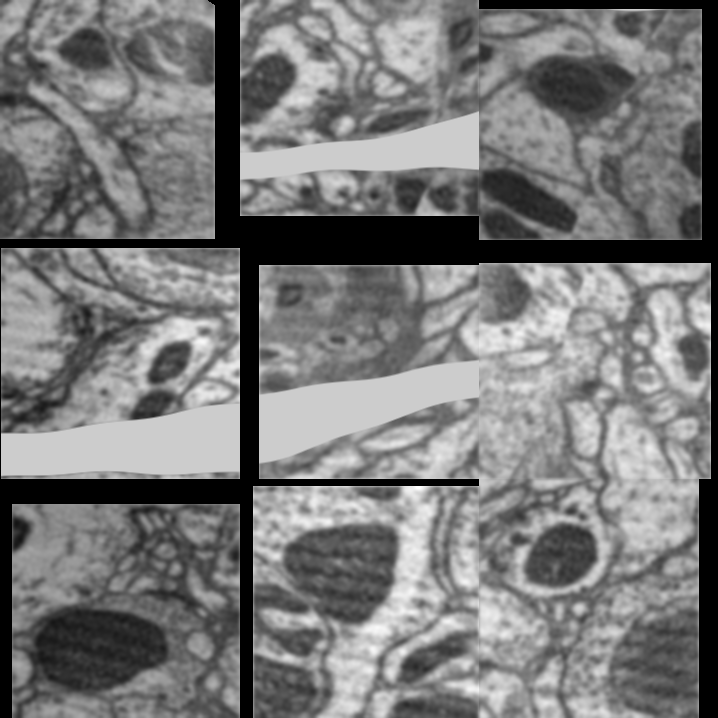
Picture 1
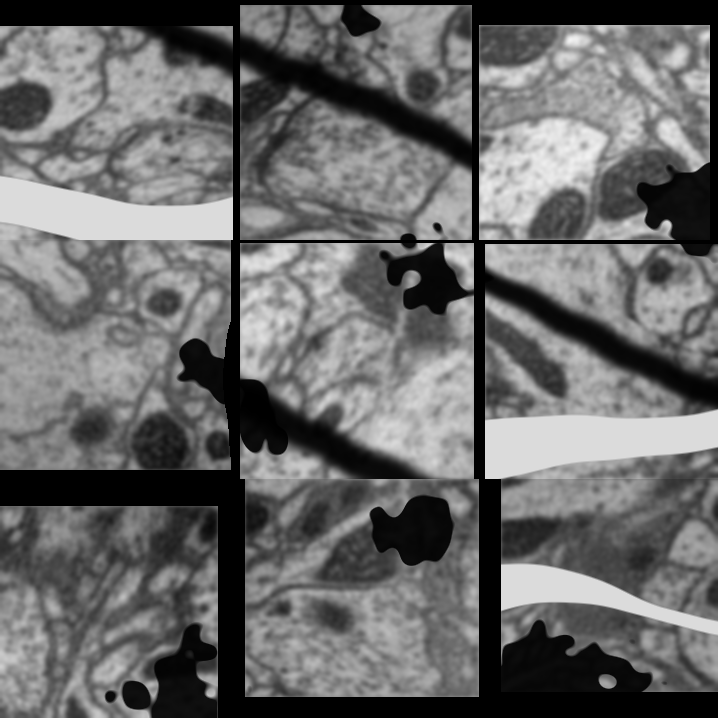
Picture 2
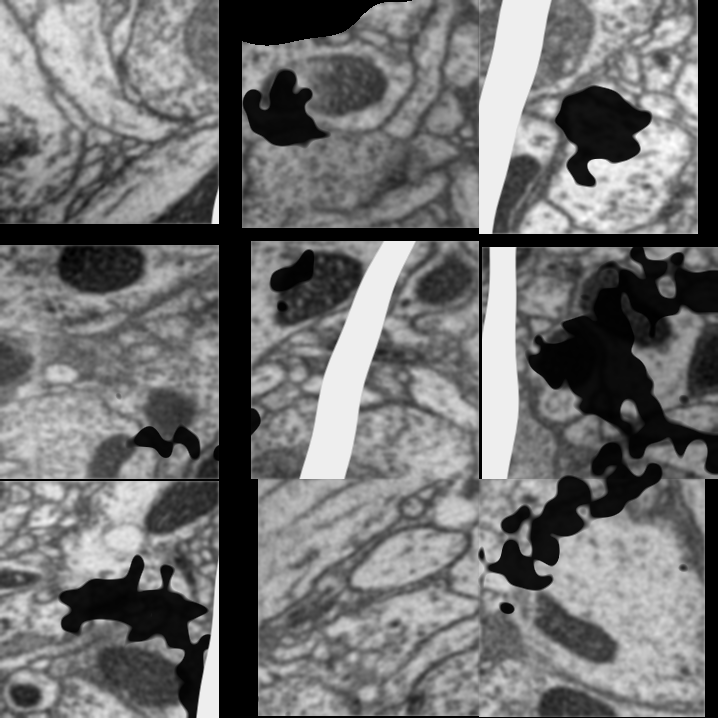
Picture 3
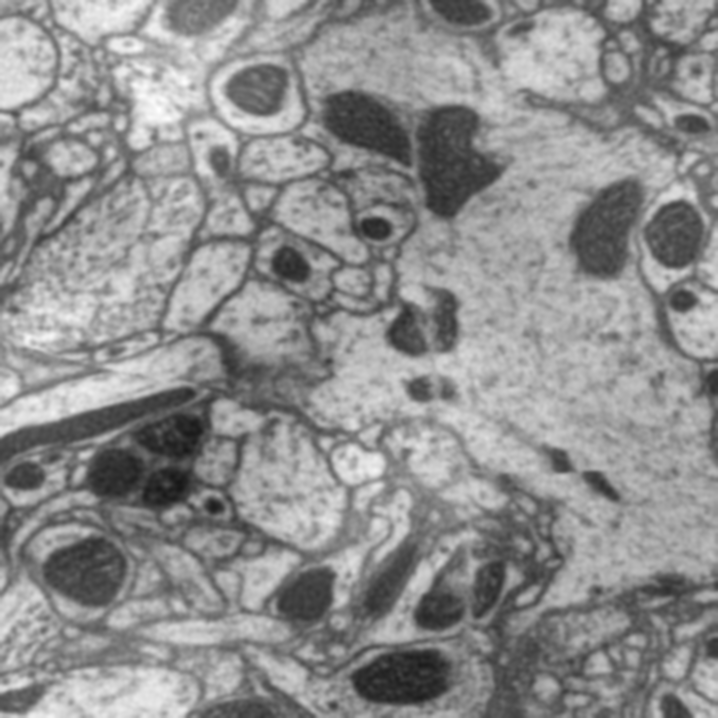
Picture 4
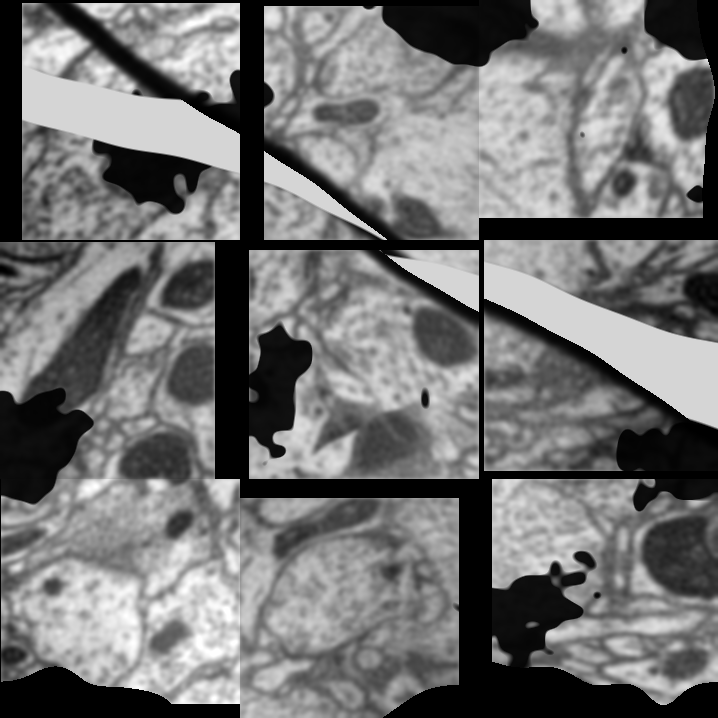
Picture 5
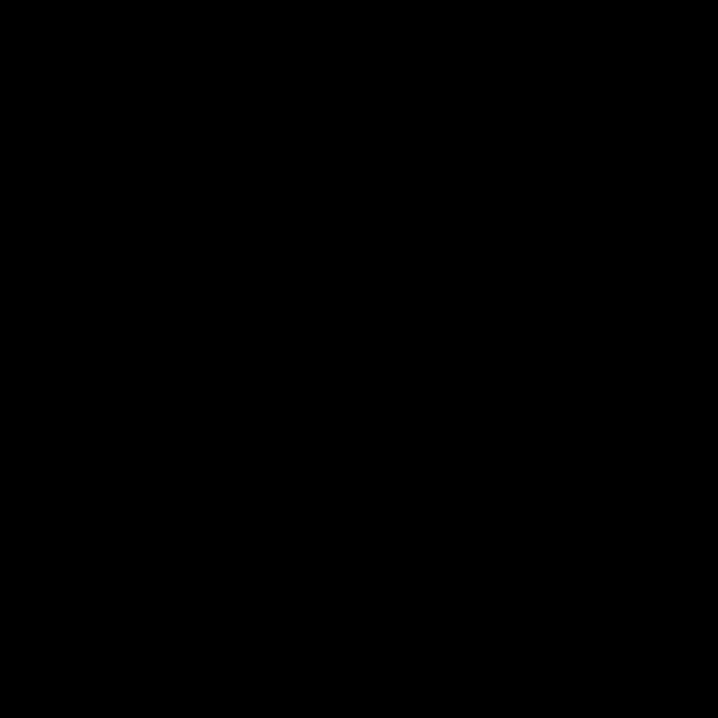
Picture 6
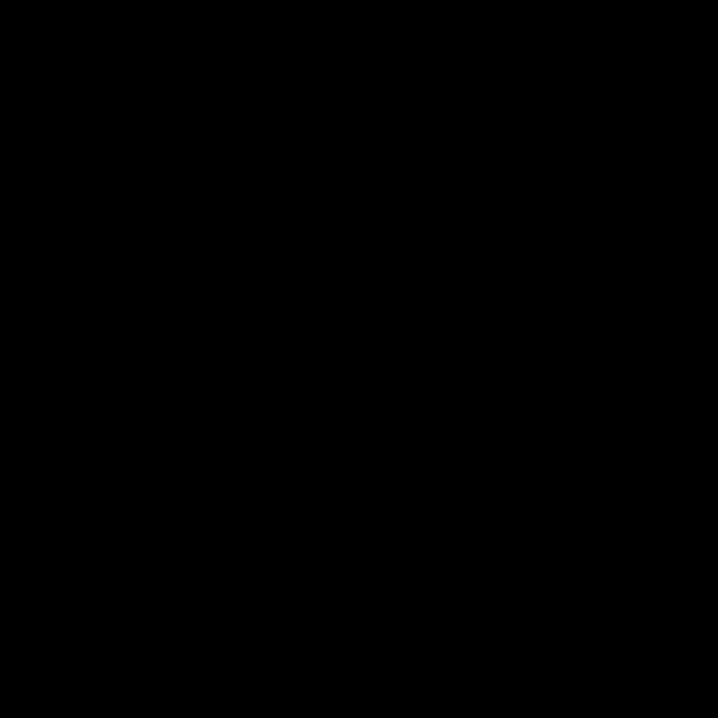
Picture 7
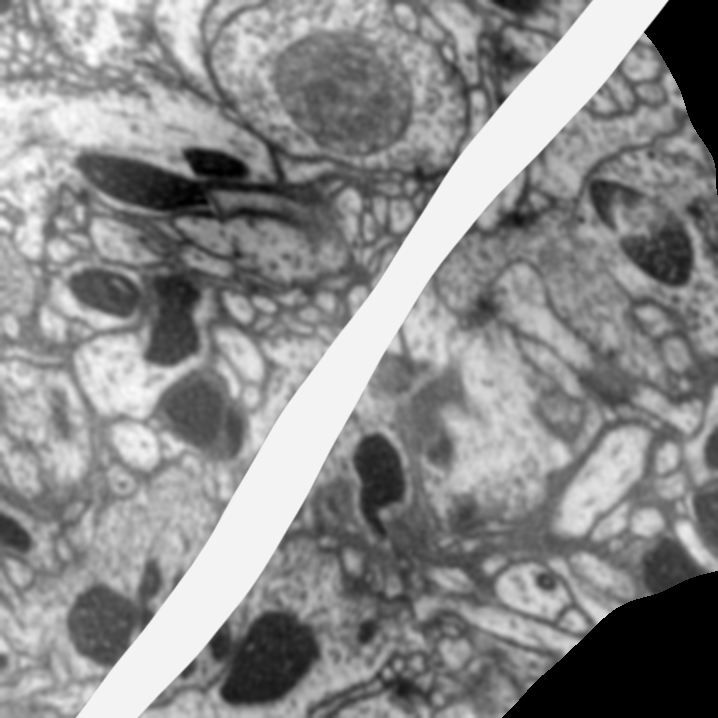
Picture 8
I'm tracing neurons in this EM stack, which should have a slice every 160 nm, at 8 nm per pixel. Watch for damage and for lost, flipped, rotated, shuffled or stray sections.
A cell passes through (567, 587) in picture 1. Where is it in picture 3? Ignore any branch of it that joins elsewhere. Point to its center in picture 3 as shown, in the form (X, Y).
(400, 624)

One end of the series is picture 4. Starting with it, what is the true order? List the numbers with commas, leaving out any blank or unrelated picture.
4, 2, 5, 3, 8, 1

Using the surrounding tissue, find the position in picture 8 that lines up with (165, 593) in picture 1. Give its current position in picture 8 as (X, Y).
(23, 260)

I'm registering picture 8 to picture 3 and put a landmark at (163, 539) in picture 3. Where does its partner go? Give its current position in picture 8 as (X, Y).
(59, 167)

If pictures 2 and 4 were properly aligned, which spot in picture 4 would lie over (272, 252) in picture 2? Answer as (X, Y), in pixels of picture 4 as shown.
(292, 115)

